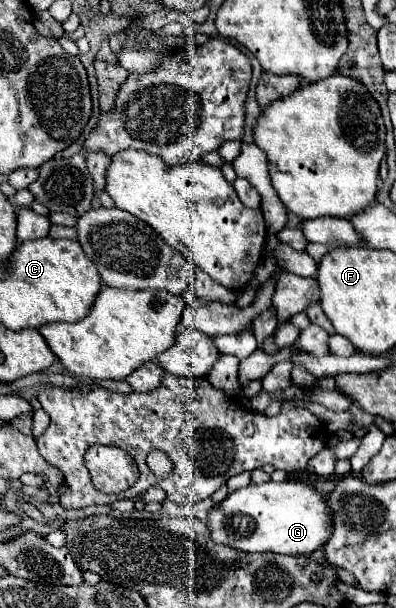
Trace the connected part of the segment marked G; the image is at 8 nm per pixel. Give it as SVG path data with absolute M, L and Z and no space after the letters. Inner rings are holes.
M267 481L241 487L209 513L213 541L241 551L271 551L285 555L309 555L323 547L331 537L331 523L327 495L317 491L315 485L299 481ZM241 517L249 517L255 525L233 525L235 519Z

